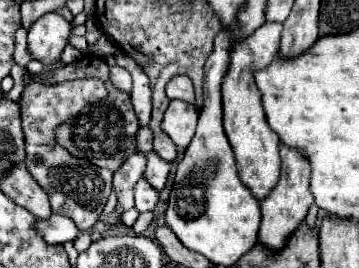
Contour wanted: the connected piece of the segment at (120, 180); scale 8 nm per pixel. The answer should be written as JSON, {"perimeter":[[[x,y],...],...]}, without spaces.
{"perimeter":[[[133,153],[113,175],[113,187],[117,191],[117,207],[109,215],[101,215],[101,223],[105,225],[121,225],[123,213],[133,207],[133,185],[143,177],[145,171],[145,155]]]}

